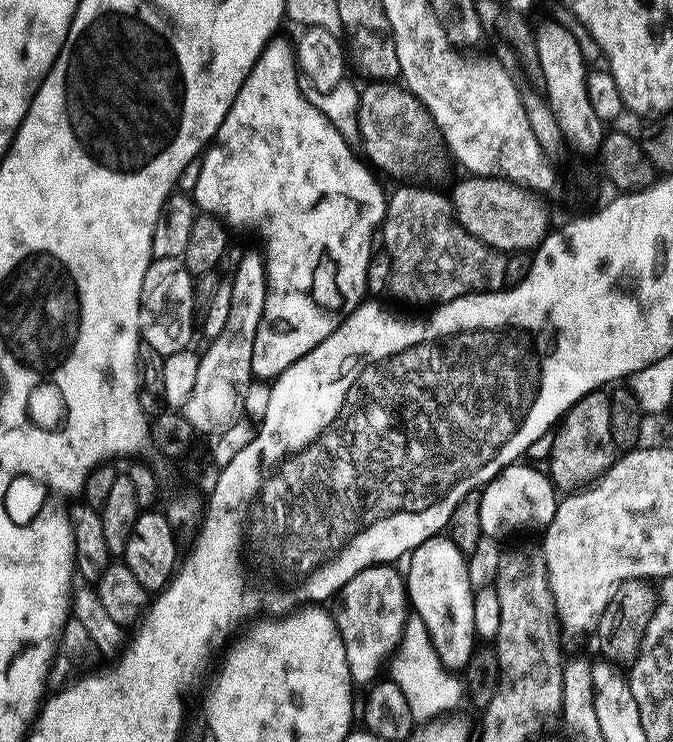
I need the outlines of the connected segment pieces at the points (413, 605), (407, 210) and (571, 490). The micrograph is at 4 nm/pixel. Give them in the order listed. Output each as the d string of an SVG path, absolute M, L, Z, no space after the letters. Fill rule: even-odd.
M437 534L419 544L407 557L406 563L406 596L411 611L422 618L435 659L440 659L439 667L444 670L464 669L476 636L472 601L474 587L468 577L465 553L460 552L447 535Z
M400 188L389 195L384 209L383 251L390 254L387 291L408 304L439 306L463 296L504 288L508 256L479 240L460 224L447 195L428 188Z
M607 391L588 392L564 413L554 428L554 444L546 459L552 487L560 494L575 494L593 484L612 467L617 455L610 438L610 396Z

